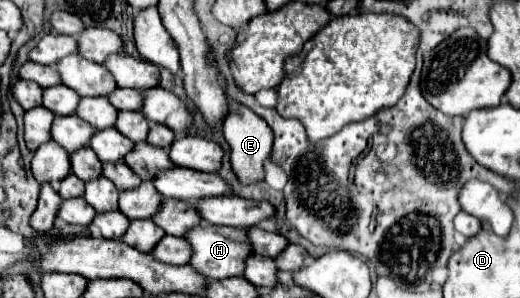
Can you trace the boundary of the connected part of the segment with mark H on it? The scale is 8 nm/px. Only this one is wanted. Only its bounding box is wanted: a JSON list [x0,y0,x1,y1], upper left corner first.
[184,224,252,280]

